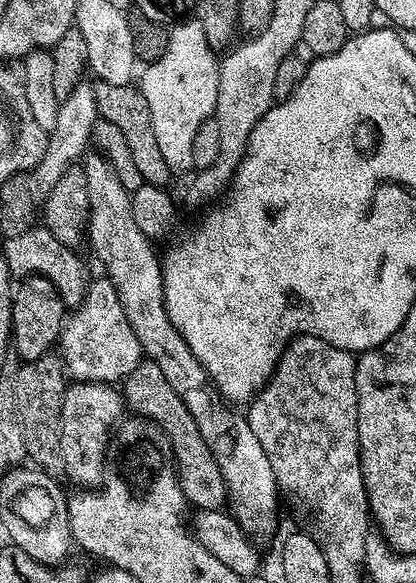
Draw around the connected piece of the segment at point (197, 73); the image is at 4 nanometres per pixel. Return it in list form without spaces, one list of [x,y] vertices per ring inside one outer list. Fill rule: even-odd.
[[[192,16],[171,25],[168,30],[168,46],[160,58],[145,65],[143,74],[138,78],[138,89],[144,94],[148,103],[148,110],[152,115],[152,126],[155,127],[156,142],[159,143],[160,154],[168,163],[173,173],[191,171],[193,169],[192,145],[196,132],[207,119],[211,119],[216,106],[216,97],[219,93],[220,58],[207,40],[204,24],[199,17]]]

